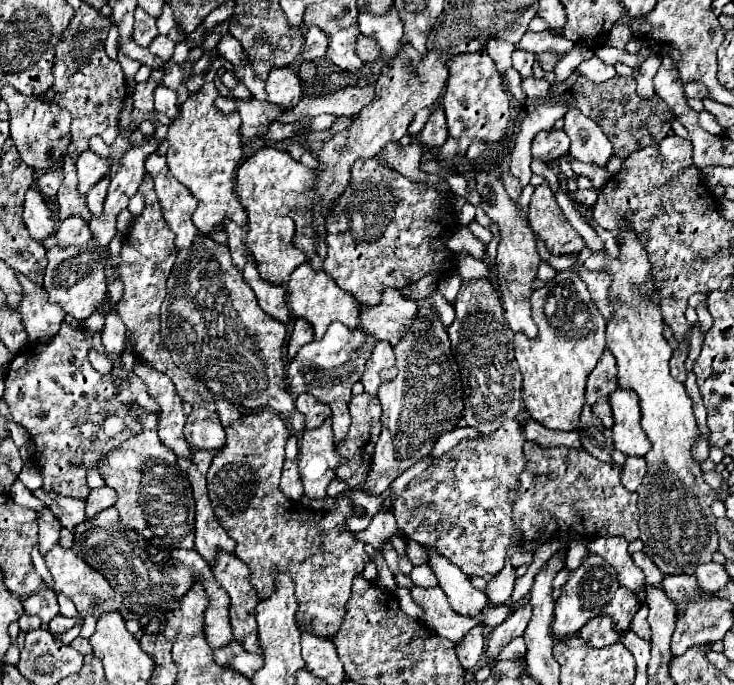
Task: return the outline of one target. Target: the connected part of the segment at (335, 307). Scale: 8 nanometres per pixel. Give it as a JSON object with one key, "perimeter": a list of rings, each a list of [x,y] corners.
{"perimeter":[[[303,263],[299,265],[289,281],[287,281],[287,303],[291,309],[291,315],[295,319],[305,319],[311,327],[313,327],[313,335],[315,341],[321,341],[321,337],[325,335],[325,329],[333,323],[333,321],[341,321],[343,325],[347,325],[349,329],[357,327],[357,319],[359,319],[359,305],[355,303],[355,297],[351,293],[345,293],[343,289],[339,289],[335,285],[335,281],[323,273],[323,271],[315,271],[311,269],[311,265]]]}

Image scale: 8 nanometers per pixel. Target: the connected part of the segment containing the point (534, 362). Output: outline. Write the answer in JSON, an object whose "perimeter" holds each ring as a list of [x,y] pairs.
{"perimeter":[[[584,247],[573,267],[557,271],[555,279],[533,291],[531,313],[539,327],[537,337],[529,339],[525,333],[515,333],[513,337],[515,359],[523,373],[523,403],[537,423],[555,431],[577,429],[581,407],[585,403],[585,379],[605,351],[605,317],[591,299],[577,269],[577,265],[583,265],[591,253],[588,247]]]}

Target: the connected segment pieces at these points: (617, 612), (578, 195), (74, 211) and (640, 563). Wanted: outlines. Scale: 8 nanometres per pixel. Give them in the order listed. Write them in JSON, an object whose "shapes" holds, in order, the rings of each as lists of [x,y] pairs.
{"shapes":[[[[619,587],[615,597],[611,599],[611,603],[605,607],[603,615],[609,615],[613,617],[613,621],[619,625],[619,627],[625,627],[629,625],[629,621],[635,617],[639,609],[639,603],[637,603],[637,597],[633,593],[629,593],[629,589],[625,587]]],[[[594,188],[589,190],[577,190],[571,193],[570,196],[583,202],[589,207],[592,207],[597,201],[598,191],[596,191]]],[[[69,155],[63,157],[63,183],[57,191],[57,205],[59,205],[59,221],[69,217],[85,217],[89,221],[93,215],[89,213],[89,207],[85,203],[85,197],[77,193],[77,173],[75,163]]],[[[643,551],[641,553],[633,553],[633,561],[645,573],[645,583],[655,585],[655,587],[661,587],[661,581],[663,581],[665,575],[659,571],[659,567]]]]}

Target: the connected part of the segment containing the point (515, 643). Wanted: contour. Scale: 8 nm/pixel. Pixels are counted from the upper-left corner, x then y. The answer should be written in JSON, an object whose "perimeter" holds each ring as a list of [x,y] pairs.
{"perimeter":[[[518,637],[510,642],[500,652],[499,656],[497,657],[497,661],[504,659],[514,660],[517,659],[517,657],[525,656],[526,650],[527,649],[523,637]]]}

